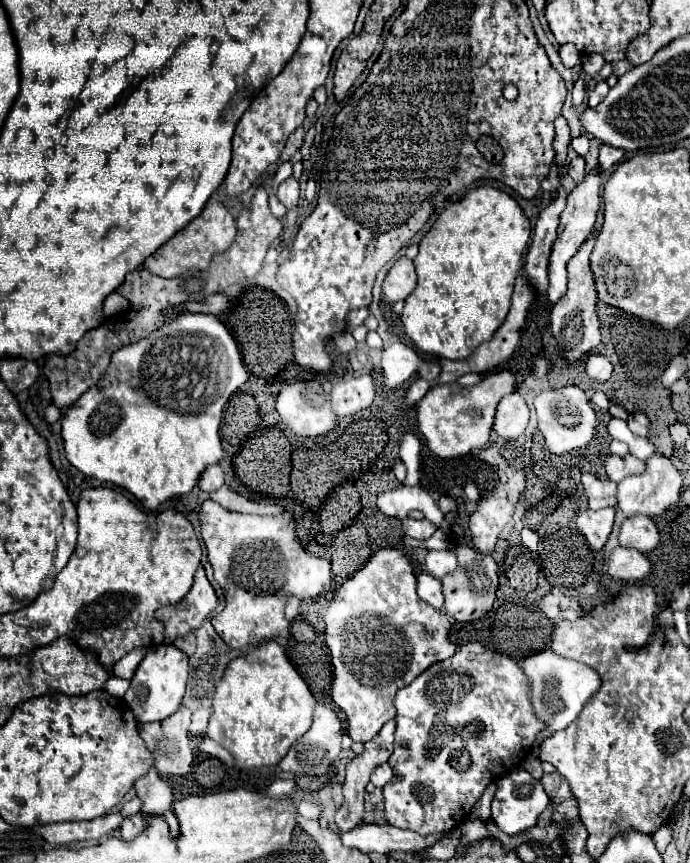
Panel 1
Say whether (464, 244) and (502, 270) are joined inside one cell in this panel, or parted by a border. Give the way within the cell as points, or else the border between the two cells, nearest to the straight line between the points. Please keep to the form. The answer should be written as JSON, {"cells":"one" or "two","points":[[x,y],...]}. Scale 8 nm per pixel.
{"cells":"one","points":[[490,271]]}

